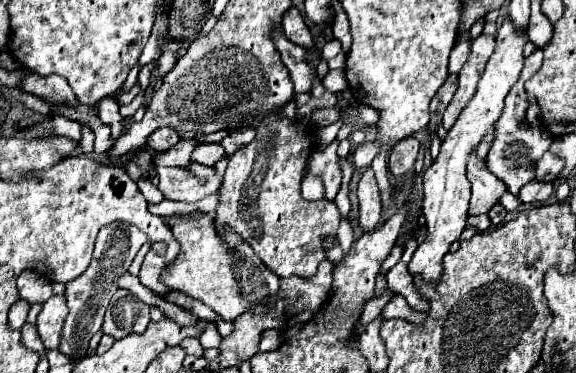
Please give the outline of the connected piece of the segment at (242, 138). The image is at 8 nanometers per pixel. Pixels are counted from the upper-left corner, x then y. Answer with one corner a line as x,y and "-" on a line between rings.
251,128
235,130
235,132
231,132
227,138
223,138
223,140
221,140
221,146
223,146
223,148
225,148
225,152
231,156
237,148
241,148
241,146
249,144
249,142
253,140
253,136
255,136
255,132
253,132

